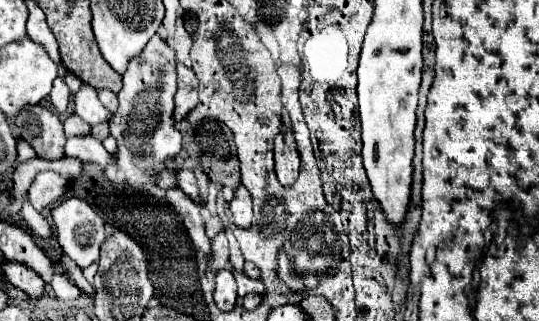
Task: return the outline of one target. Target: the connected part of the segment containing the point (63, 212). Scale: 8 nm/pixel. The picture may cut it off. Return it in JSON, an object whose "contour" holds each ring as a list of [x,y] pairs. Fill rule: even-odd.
{"contour":[[[71,197],[71,199],[63,201],[59,207],[55,207],[53,213],[51,213],[51,217],[53,217],[53,223],[55,223],[55,235],[57,235],[57,241],[59,241],[61,249],[81,269],[83,267],[89,267],[91,263],[95,263],[99,259],[99,247],[105,241],[107,231],[105,231],[103,219],[93,211],[93,207],[87,201],[77,199],[77,197]]]}

